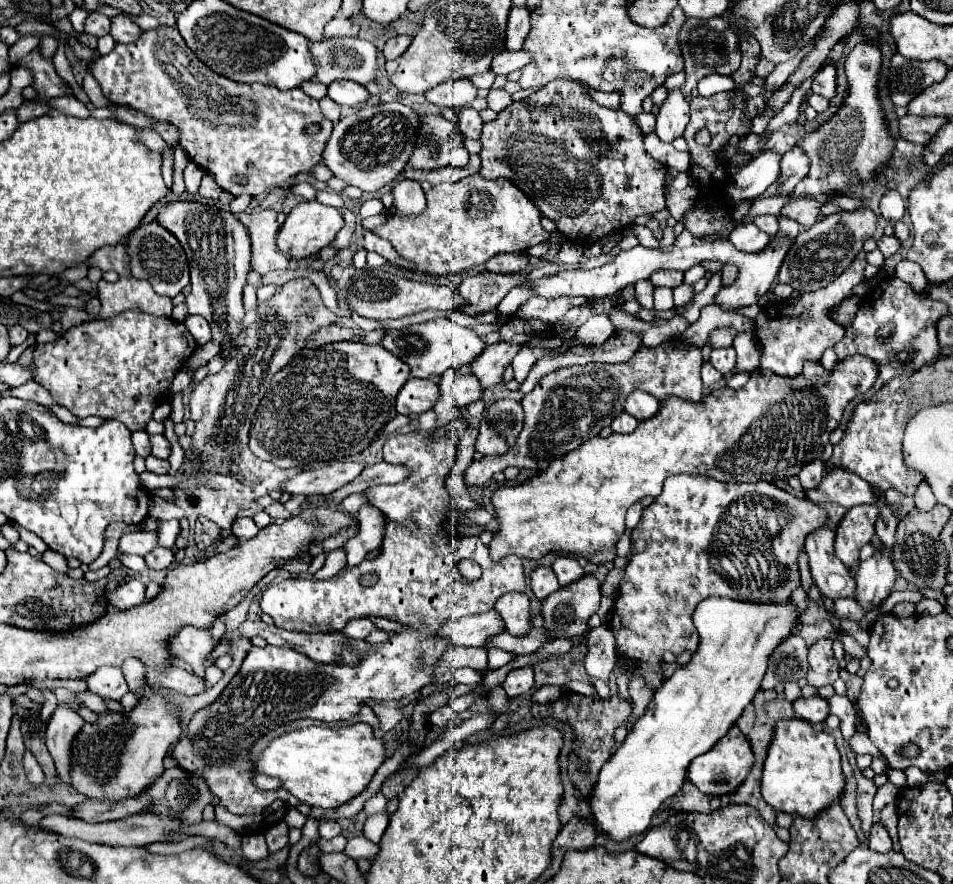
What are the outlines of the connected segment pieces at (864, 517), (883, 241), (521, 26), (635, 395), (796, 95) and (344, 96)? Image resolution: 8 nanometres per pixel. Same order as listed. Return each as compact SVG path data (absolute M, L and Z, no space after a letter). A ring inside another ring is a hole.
M853 506L841 520L835 536L835 554L851 570L857 566L859 552L875 536L875 522L881 516L877 506Z
M881 236L881 238L877 240L877 248L883 252L883 256L895 254L895 252L899 250L899 246L901 246L901 242L899 242L895 236Z
M527 6L511 8L507 18L507 32L505 32L505 48L507 50L521 50L527 34L531 30L531 18Z
M633 390L625 402L625 412L633 414L633 418L637 418L639 422L655 416L657 410L659 410L659 400L641 390Z
M809 78L809 80L805 80L795 92L793 92L793 96L791 96L791 100L789 100L789 104L777 114L777 118L771 118L769 120L769 124L767 124L767 128L765 128L765 132L763 132L763 136L767 136L767 134L771 134L773 130L777 130L777 128L781 128L783 124L787 124L787 122L793 122L793 120L797 120L799 118L799 106L801 106L801 102L803 102L803 96L805 96L805 92L811 88L811 80L813 78Z
M341 80L341 82L329 84L327 96L331 100L335 100L337 104L341 104L341 106L357 106L357 104L365 104L367 102L369 92L365 90L365 86L357 86L357 82Z

